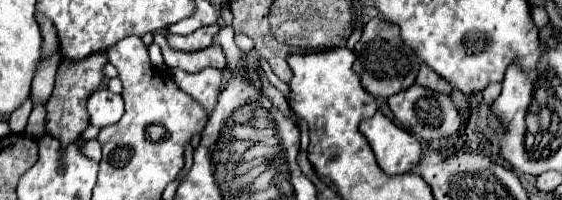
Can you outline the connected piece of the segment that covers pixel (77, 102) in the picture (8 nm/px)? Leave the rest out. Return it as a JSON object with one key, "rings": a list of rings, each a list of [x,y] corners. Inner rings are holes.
{"rings":[[[93,53],[81,61],[61,61],[55,77],[55,89],[49,101],[45,103],[47,111],[57,111],[57,119],[65,119],[65,147],[75,141],[81,141],[83,131],[89,127],[89,113],[87,113],[87,99],[93,91],[101,87],[103,81],[103,67],[109,63],[107,53]]]}

